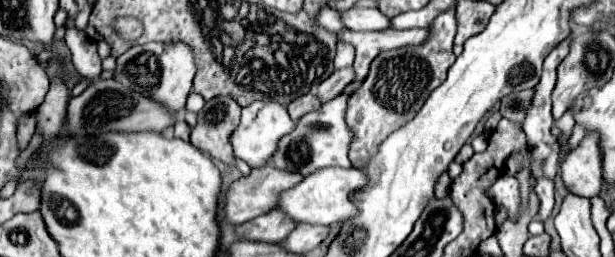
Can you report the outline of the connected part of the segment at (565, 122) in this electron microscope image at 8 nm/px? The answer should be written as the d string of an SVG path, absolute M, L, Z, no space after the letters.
M572 111L565 112L560 119L555 121L555 125L560 128L562 136L569 138L575 125Z

